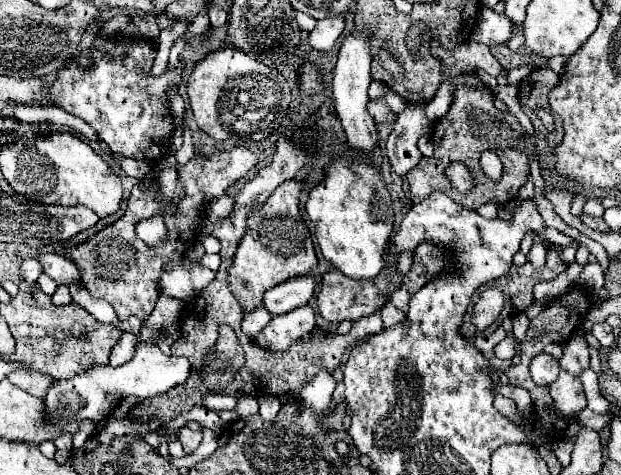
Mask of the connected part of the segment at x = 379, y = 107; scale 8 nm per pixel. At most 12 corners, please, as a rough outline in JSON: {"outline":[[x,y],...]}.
{"outline":[[372,100],[368,114],[374,122],[394,122],[398,116],[388,104]]}

